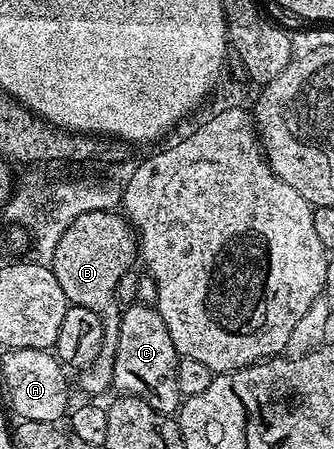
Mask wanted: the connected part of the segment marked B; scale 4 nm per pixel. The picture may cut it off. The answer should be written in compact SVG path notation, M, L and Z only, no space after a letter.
M99 210L75 219L63 232L51 258L55 279L59 279L59 287L63 287L63 295L69 297L70 305L95 311L105 328L99 355L80 370L81 385L89 393L110 392L113 384L115 351L119 347L119 323L123 312L117 300L117 284L134 268L133 260L136 262L138 257L137 231L132 224L120 212Z

